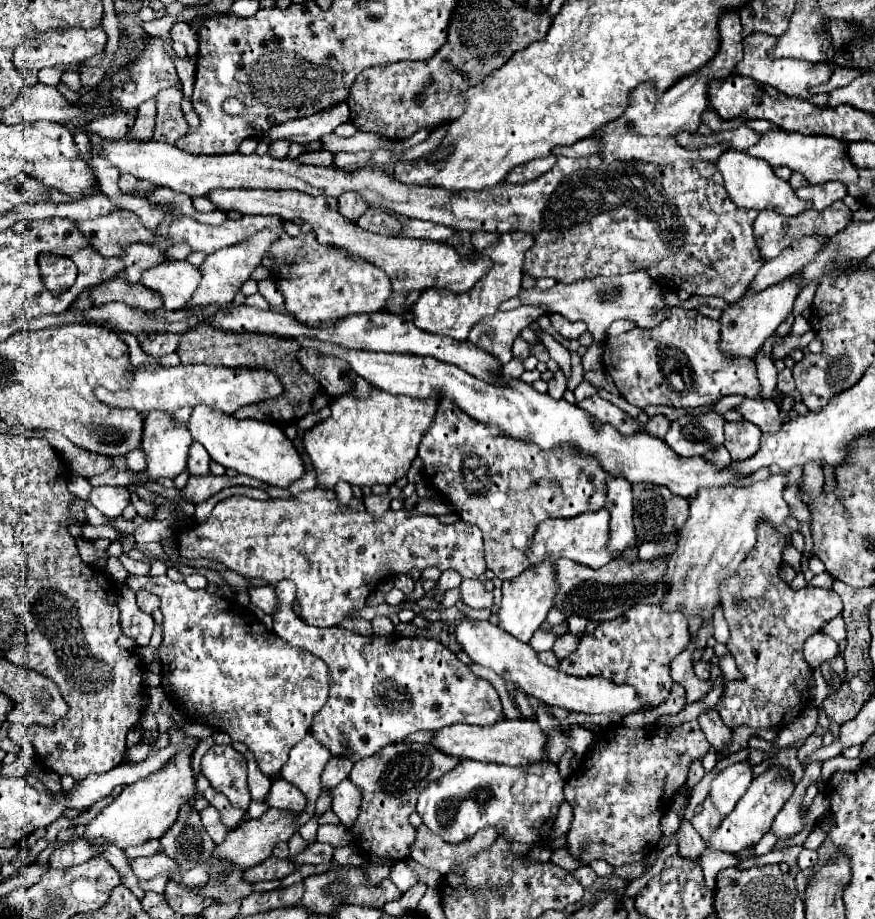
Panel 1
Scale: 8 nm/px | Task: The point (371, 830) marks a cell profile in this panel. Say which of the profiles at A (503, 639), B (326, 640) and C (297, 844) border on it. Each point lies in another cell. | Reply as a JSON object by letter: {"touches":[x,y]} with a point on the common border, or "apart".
{"A":"apart","B":{"touches":[377,752]},"C":"apart"}

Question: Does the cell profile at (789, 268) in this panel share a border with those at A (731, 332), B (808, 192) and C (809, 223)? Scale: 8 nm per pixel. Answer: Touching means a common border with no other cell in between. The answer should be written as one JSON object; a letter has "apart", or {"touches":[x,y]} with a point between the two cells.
{"A":{"touches":[769,286]},"B":"apart","C":{"touches":[793,242]}}

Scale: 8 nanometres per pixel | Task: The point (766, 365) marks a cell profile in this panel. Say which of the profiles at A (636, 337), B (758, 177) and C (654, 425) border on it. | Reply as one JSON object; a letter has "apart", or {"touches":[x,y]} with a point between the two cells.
{"A":{"touches":[757,378]},"B":"apart","C":"apart"}

